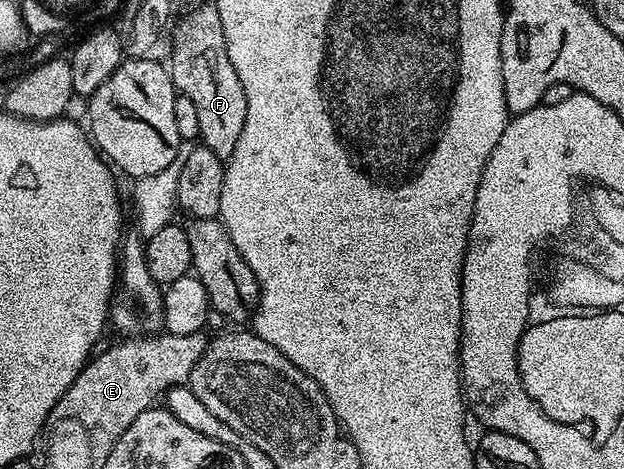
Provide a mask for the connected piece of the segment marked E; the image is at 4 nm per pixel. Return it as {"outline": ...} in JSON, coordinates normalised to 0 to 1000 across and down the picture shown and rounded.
{"outline":[[[316,706],[306,714],[260,710],[248,719],[236,710],[197,721],[189,727],[196,731],[179,733],[171,748],[159,746],[88,866],[99,885],[115,885],[112,859],[141,859],[141,898],[157,902],[160,966],[179,949],[179,932],[194,932],[199,915],[205,915],[224,881],[248,866],[274,825],[303,819],[314,770],[321,770],[330,748],[333,723],[327,716],[324,706]]]}

